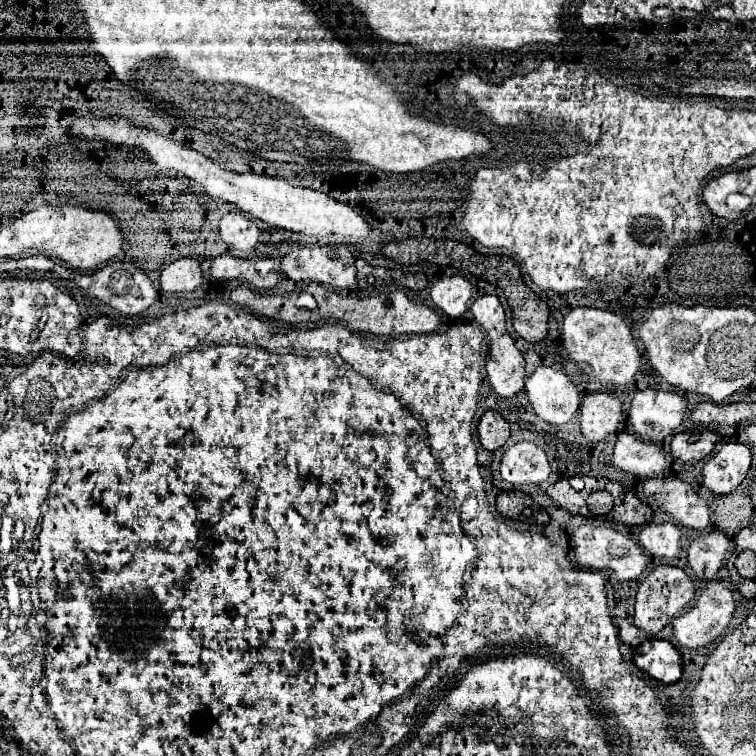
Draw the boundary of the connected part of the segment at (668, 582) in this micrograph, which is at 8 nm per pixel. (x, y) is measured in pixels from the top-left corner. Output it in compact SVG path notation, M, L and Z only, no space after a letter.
M658 565L654 567L644 581L638 587L636 593L636 613L634 613L634 625L650 635L664 629L680 611L690 603L694 597L694 583L686 571L672 565Z

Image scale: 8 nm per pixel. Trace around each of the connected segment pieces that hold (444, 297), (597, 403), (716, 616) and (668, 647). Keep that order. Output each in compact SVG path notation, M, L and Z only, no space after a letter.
M440 277L430 285L430 299L450 317L460 317L472 297L472 285L462 277Z
M594 393L594 395L588 395L582 405L580 405L580 427L582 427L582 435L588 439L588 441L602 441L606 439L610 433L616 433L618 431L618 425L622 423L624 415L622 415L622 403L608 395L608 393Z
M710 583L696 605L672 621L672 631L682 647L696 649L720 637L736 609L732 591L722 583Z
M648 639L634 649L634 665L662 683L674 683L682 677L682 657L670 641Z

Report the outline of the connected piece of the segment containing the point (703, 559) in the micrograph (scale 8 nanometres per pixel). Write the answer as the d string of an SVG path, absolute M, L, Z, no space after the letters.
M713 530L696 537L688 547L688 565L698 579L716 577L724 555L728 549L728 539L721 531Z

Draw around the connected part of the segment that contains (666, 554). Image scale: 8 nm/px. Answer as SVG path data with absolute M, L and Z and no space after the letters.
M650 523L640 529L638 543L654 557L674 559L680 553L680 529L674 523Z

